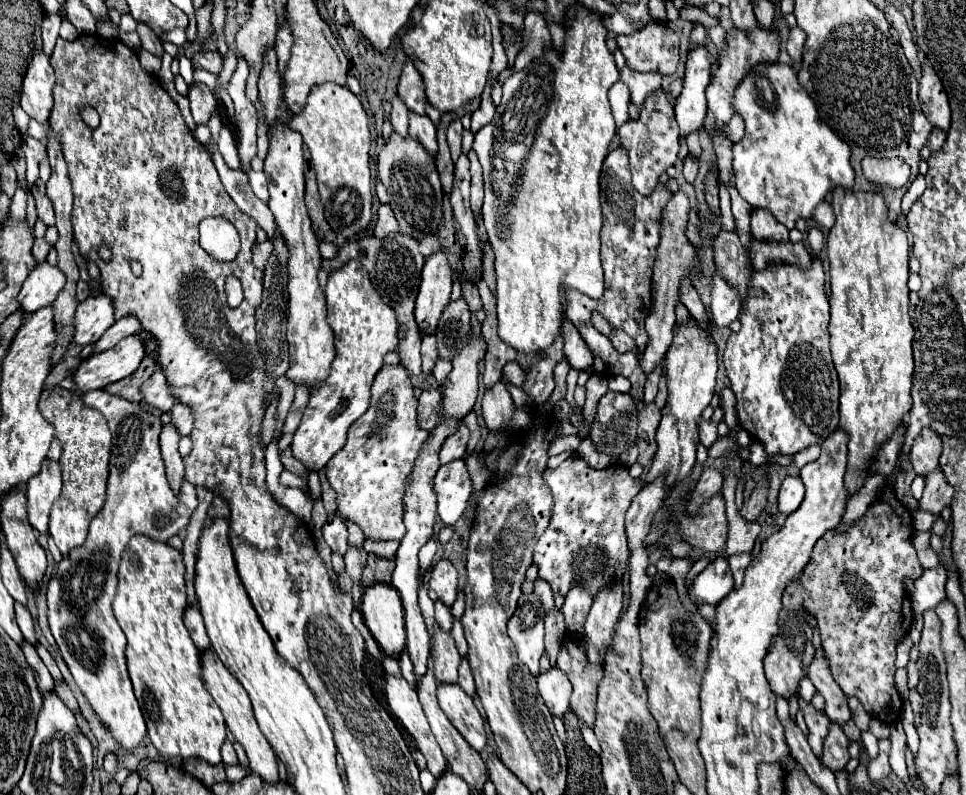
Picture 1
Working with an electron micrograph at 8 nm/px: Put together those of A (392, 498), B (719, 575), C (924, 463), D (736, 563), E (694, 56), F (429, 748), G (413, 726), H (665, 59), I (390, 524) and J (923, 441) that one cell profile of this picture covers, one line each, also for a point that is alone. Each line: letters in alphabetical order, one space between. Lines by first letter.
A I
B
C J
D
E
F G
H

